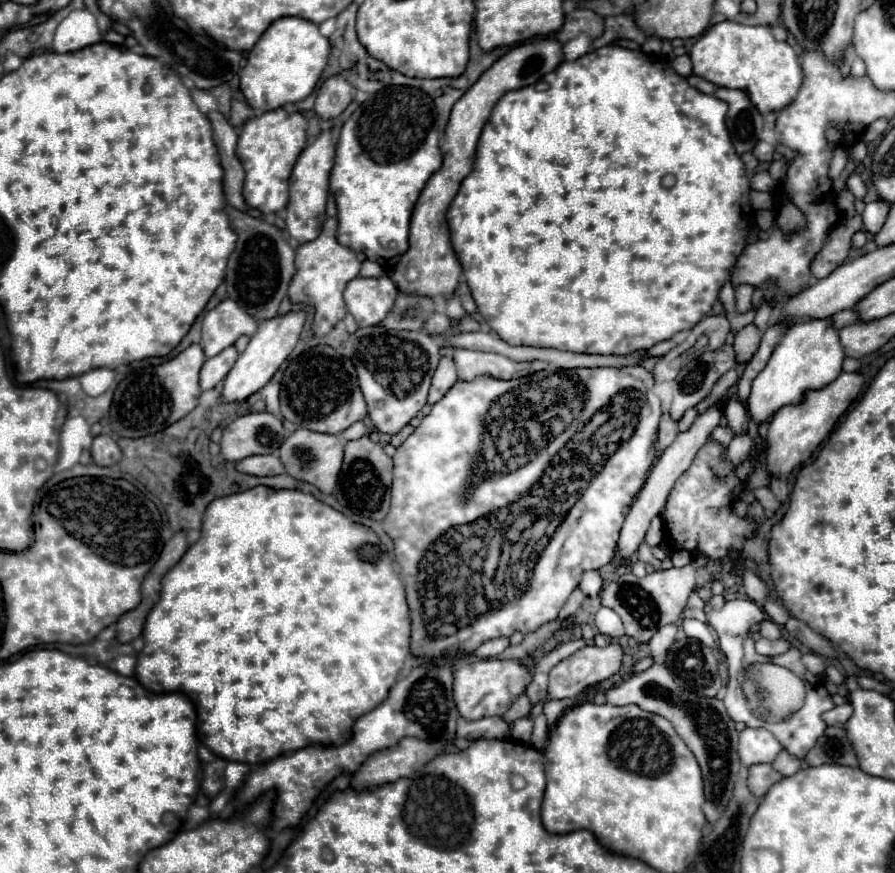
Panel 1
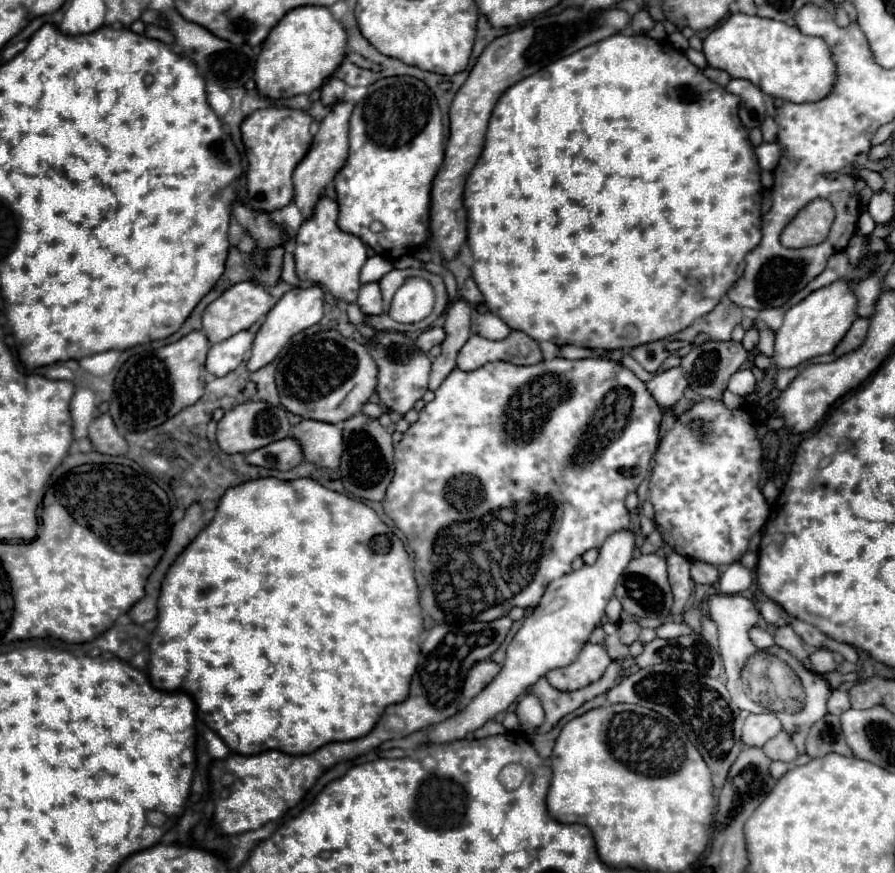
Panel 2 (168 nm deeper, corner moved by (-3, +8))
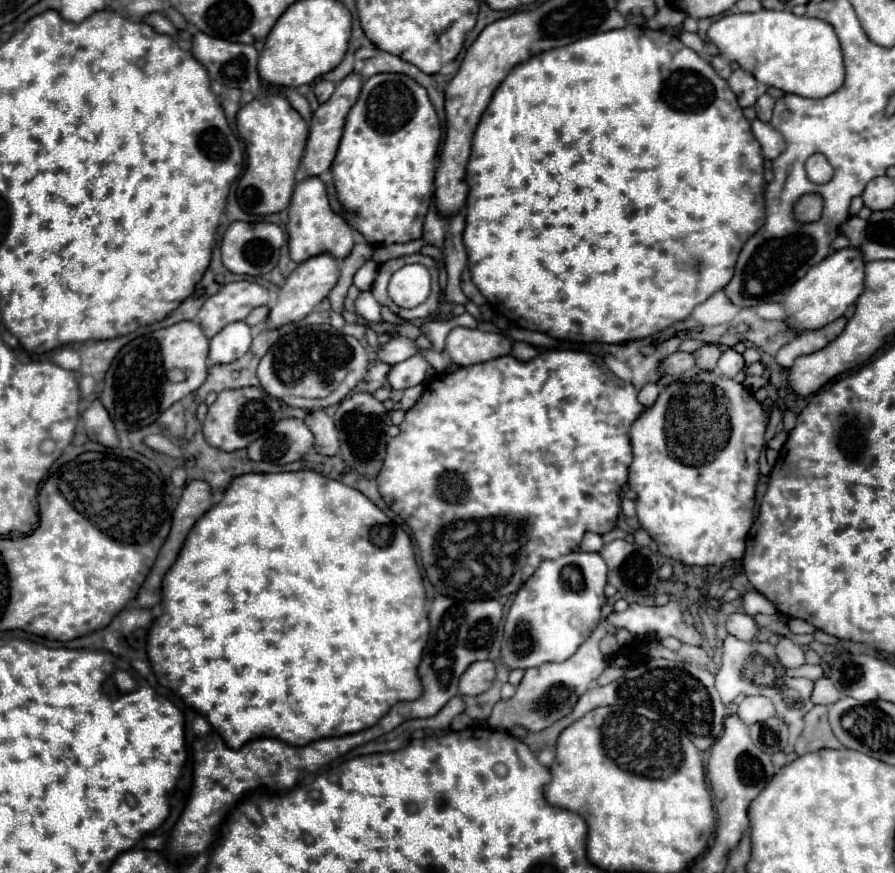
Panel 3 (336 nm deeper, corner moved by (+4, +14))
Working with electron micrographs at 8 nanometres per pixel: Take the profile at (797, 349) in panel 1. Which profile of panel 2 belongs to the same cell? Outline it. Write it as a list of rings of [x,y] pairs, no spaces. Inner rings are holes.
[[[840,279],[810,293],[802,303],[790,307],[784,315],[782,327],[776,331],[776,345],[772,363],[774,369],[790,369],[798,367],[814,357],[830,355],[838,343],[844,339],[846,331],[856,319],[856,297],[852,295],[852,287],[848,281]]]

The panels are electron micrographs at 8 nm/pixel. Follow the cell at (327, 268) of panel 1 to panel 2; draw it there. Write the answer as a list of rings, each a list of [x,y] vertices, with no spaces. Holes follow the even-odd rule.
[[[322,197],[316,205],[316,211],[312,219],[304,221],[298,235],[296,235],[296,249],[294,249],[294,261],[296,261],[296,275],[300,281],[316,283],[324,289],[328,289],[338,301],[352,303],[358,297],[358,273],[366,261],[366,245],[350,235],[344,233],[338,223],[338,203]]]

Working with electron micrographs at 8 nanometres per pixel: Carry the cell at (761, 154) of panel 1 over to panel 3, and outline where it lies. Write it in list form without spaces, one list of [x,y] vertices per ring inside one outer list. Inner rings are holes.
[[[763,93],[757,103],[755,103],[755,109],[757,109],[757,117],[761,121],[769,121],[771,119],[771,113],[773,113],[773,105],[775,105],[775,99],[769,95],[769,93]]]

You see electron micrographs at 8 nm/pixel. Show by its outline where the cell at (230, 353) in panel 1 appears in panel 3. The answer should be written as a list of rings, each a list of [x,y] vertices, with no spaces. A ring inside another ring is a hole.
[[[235,321],[223,327],[209,343],[209,361],[215,365],[231,363],[251,347],[251,327],[245,321]]]

